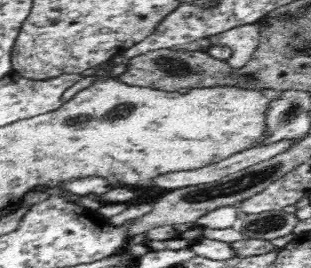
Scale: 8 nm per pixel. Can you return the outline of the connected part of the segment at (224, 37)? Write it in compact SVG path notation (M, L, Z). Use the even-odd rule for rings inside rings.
M259 23L231 28L221 34L208 36L210 46L227 46L233 51L226 60L229 67L243 68L254 56L261 37Z

